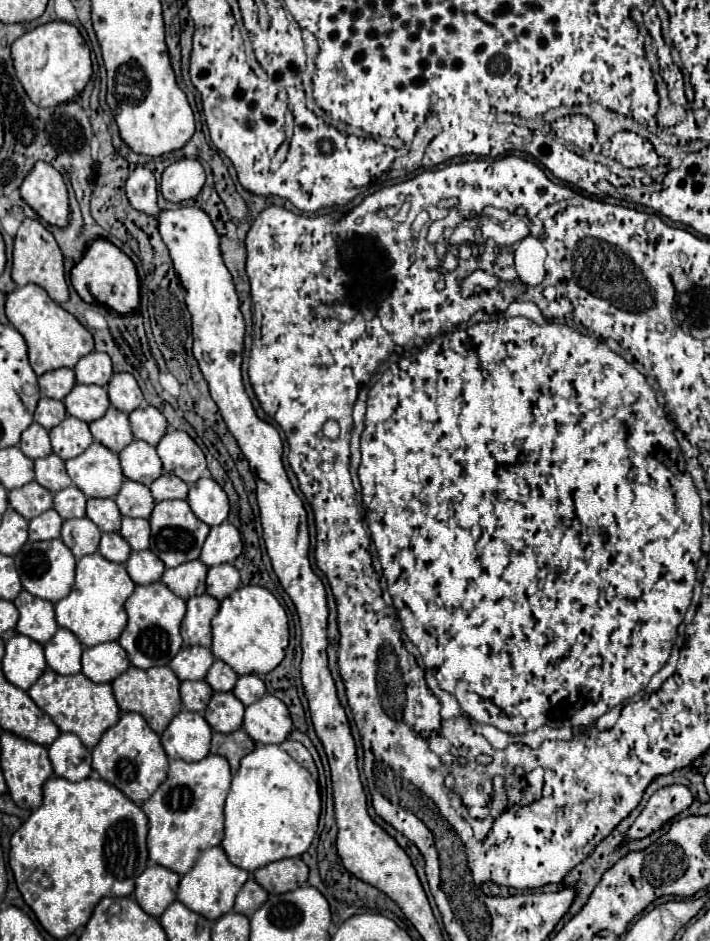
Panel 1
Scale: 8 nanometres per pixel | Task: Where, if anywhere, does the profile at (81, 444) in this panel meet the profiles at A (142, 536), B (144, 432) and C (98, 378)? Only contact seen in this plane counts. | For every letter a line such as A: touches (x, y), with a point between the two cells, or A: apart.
A: apart
B: apart
C: apart

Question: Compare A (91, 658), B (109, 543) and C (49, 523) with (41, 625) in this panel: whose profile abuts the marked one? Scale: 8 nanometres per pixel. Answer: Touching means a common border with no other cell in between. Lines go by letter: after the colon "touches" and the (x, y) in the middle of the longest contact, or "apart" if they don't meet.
A: apart
B: apart
C: apart

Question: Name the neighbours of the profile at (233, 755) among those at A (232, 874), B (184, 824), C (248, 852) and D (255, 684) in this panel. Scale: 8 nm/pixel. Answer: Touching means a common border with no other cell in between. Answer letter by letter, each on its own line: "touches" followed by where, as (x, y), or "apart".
A: apart
B: touches (226, 760)
C: touches (242, 758)
D: apart

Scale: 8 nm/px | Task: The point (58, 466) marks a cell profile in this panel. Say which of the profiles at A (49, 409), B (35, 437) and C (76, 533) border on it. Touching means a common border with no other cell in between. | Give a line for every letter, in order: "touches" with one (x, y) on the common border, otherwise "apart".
A: apart
B: touches (43, 456)
C: apart

